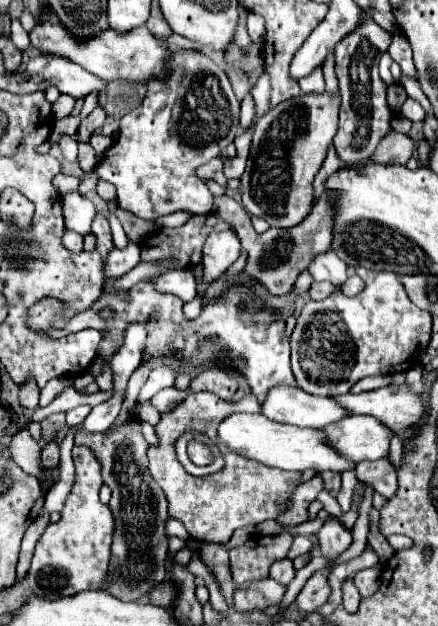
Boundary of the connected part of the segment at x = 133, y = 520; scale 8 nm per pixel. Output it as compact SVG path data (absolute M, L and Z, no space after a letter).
M130 418L128 426L120 426L112 434L88 434L78 430L74 444L86 446L94 452L102 466L102 480L112 488L110 508L114 514L116 530L112 542L112 560L106 578L106 590L122 602L132 602L150 592L152 586L166 578L168 538L164 524L168 518L166 496L148 472L148 442L140 434L140 424Z

